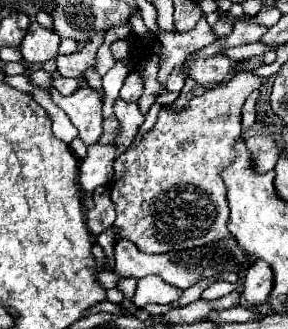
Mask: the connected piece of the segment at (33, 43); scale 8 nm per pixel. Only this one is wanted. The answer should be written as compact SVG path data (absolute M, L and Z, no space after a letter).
M32 21L22 39L20 51L22 51L22 57L28 61L28 65L44 63L58 55L58 43L60 43L60 37L54 31L48 31L40 27L36 21Z

